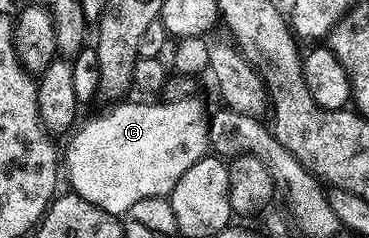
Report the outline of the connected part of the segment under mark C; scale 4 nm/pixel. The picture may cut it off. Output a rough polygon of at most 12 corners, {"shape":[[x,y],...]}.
{"shape":[[194,103],[81,120],[71,192],[113,215],[168,197],[210,149]]}

